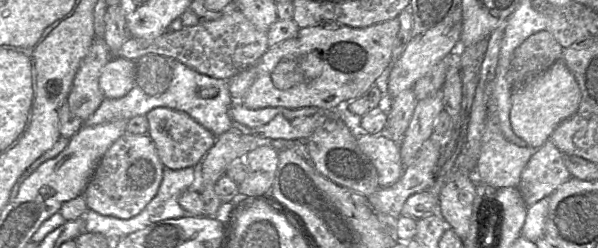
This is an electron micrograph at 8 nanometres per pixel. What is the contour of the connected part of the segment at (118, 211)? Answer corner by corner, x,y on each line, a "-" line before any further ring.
125,133
105,152
83,192
88,209
121,219
136,216
157,194
164,168
148,134

